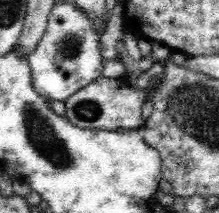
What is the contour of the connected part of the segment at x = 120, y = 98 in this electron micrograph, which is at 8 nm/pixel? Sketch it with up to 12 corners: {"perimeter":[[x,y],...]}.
{"perimeter":[[101,75],[64,100],[80,129],[139,131],[144,92]]}

